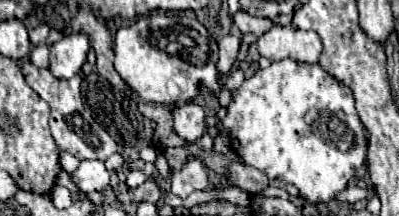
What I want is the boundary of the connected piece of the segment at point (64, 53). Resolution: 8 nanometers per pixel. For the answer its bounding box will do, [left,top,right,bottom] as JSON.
[49,32,91,78]

